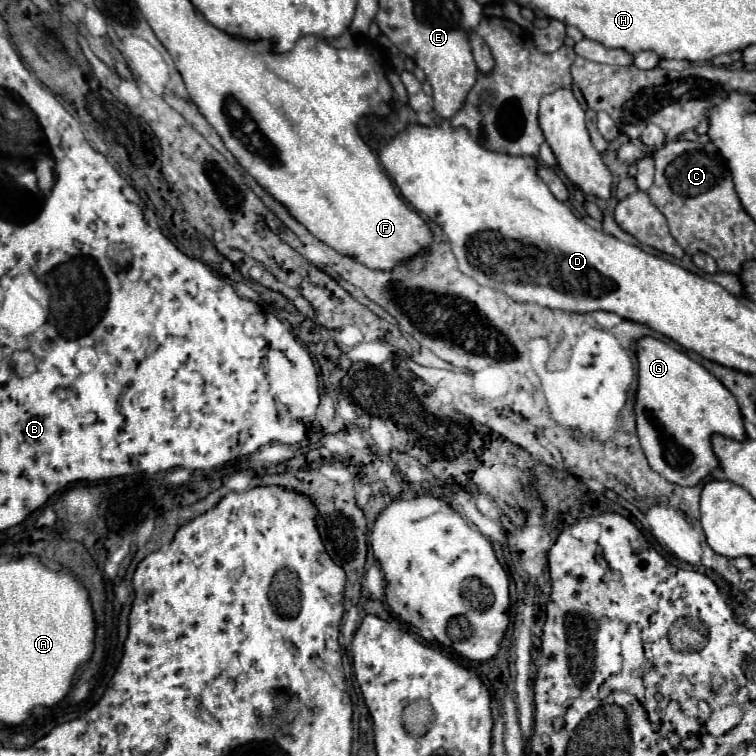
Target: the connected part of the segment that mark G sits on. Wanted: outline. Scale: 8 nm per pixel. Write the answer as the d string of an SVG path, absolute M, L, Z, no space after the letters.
M642 337L636 341L638 391L634 401L636 431L650 467L664 479L692 487L698 485L710 469L718 467L710 437L722 433L732 439L746 439L742 415L732 393L700 363L668 343Z

